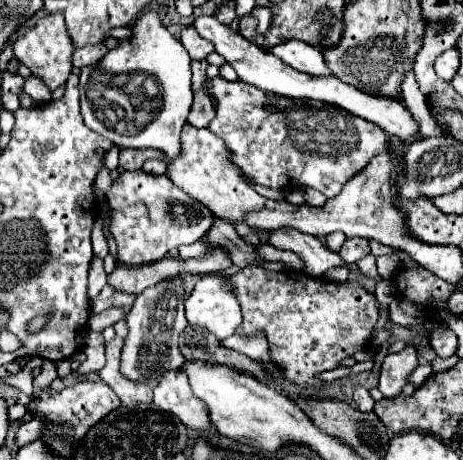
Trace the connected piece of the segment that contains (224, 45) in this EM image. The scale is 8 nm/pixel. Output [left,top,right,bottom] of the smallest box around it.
[193,16,419,142]

